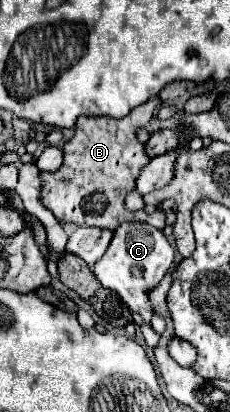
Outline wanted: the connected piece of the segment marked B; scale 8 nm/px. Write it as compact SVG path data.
M152 97L140 107L132 109L126 117L82 117L76 123L74 137L62 147L64 163L58 171L40 173L42 189L40 201L46 209L54 213L60 223L74 225L94 225L116 229L124 221L146 221L150 223L152 215L146 211L128 211L124 207L126 195L136 189L136 179L142 167L150 161L144 151L144 145L136 139L136 129L144 127L154 109L160 105L160 97Z

